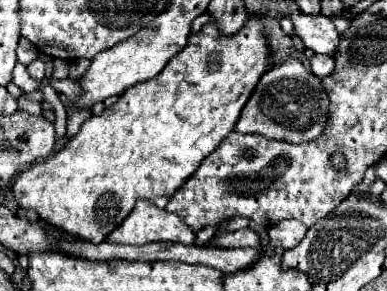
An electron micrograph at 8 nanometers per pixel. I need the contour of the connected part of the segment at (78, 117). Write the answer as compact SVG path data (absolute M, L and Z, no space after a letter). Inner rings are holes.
M75 111L75 113L69 117L69 121L67 121L67 135L73 137L73 135L79 131L81 123L83 123L89 115L91 115L89 111Z

